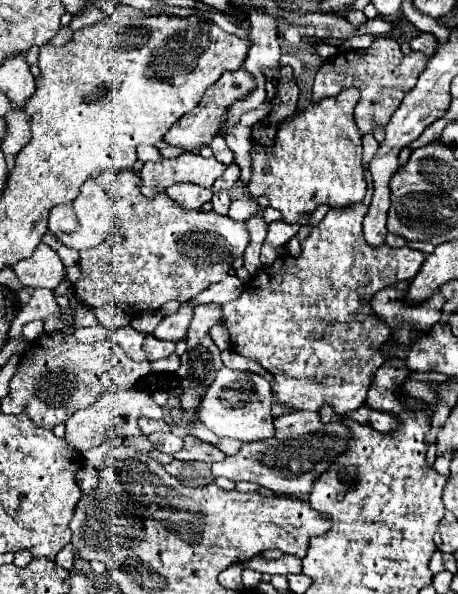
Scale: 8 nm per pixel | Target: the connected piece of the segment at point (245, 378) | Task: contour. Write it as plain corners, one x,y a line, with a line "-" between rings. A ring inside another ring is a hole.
224,367
222,371
216,373
214,383
204,393
202,403
198,407
198,417
218,437
250,443
274,435
270,405
272,405
272,389
262,375
252,371
232,371

